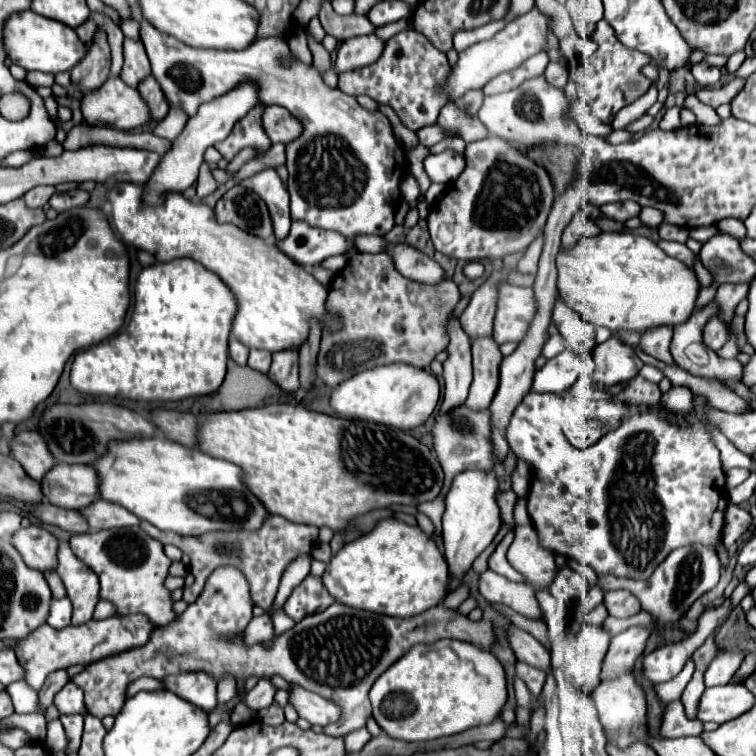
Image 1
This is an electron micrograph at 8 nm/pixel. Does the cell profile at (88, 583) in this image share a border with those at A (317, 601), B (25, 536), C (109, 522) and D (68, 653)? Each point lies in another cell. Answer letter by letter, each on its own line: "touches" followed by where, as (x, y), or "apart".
A: apart
B: touches (57, 556)
C: apart
D: touches (82, 623)

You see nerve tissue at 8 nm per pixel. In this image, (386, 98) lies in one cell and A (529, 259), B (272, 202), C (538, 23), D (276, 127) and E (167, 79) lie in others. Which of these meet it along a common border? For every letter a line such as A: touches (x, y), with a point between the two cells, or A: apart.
A: apart
B: apart
C: touches (444, 83)
D: apart
E: touches (345, 92)

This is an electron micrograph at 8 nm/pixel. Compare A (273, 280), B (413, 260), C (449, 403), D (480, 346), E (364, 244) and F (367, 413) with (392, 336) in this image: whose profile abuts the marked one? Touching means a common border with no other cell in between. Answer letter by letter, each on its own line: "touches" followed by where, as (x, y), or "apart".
A: touches (334, 312)
B: touches (410, 278)
C: touches (447, 332)
D: apart
E: touches (370, 252)
F: touches (379, 366)

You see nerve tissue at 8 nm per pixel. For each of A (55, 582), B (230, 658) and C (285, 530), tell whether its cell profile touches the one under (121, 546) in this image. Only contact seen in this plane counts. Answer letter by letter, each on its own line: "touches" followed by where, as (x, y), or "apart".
A: apart
B: touches (167, 624)
C: touches (150, 535)

